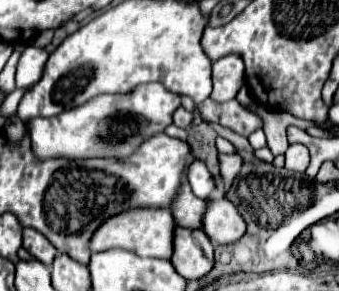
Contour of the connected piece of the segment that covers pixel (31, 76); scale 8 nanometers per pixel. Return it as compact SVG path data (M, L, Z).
M27 45L17 65L17 87L23 87L23 89L33 87L43 77L47 59L49 59L49 53L45 49Z

